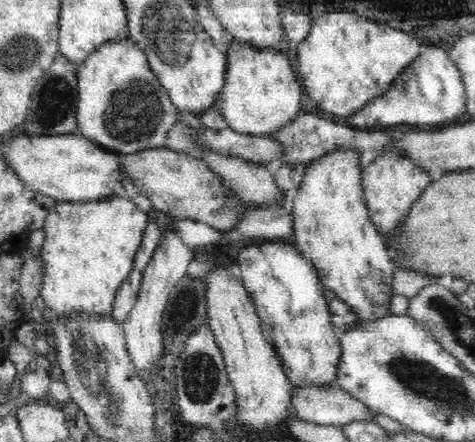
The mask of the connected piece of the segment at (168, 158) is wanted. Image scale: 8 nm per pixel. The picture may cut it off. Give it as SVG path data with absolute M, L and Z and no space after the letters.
M154 148L140 150L132 155L117 153L117 156L126 183L132 183L140 195L150 200L156 211L165 211L169 215L196 220L230 232L237 224L237 209L256 208L240 201L223 186L221 178L210 170L206 162L190 154Z

